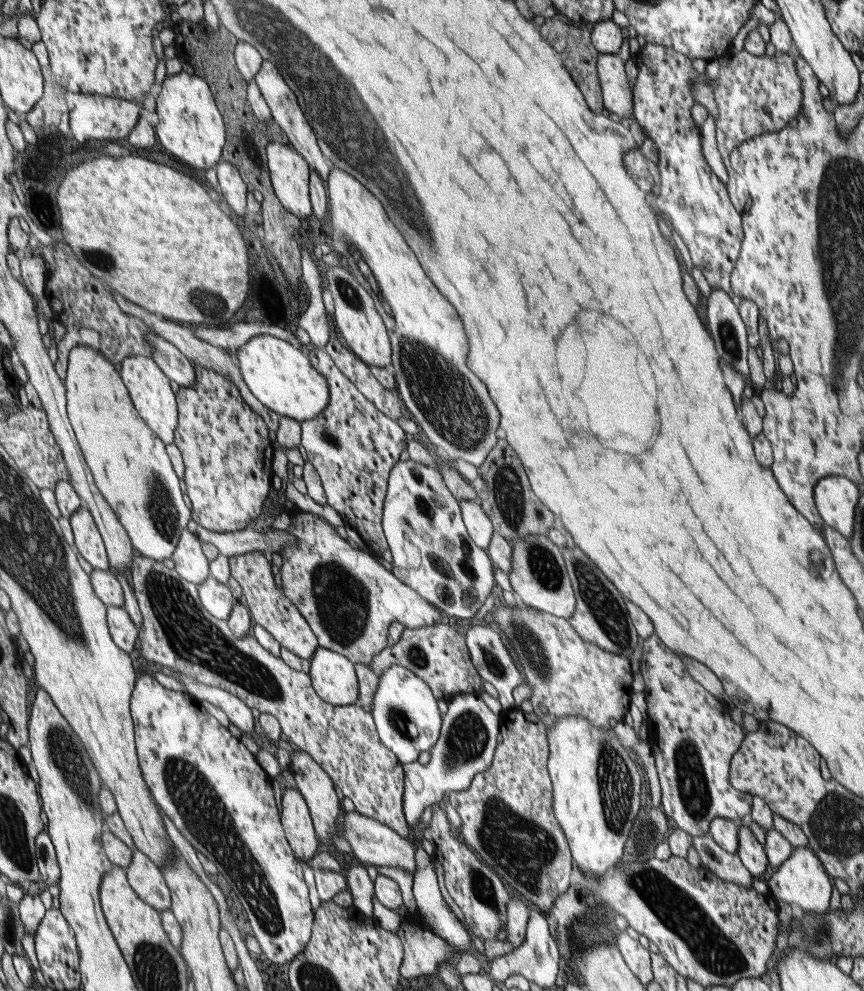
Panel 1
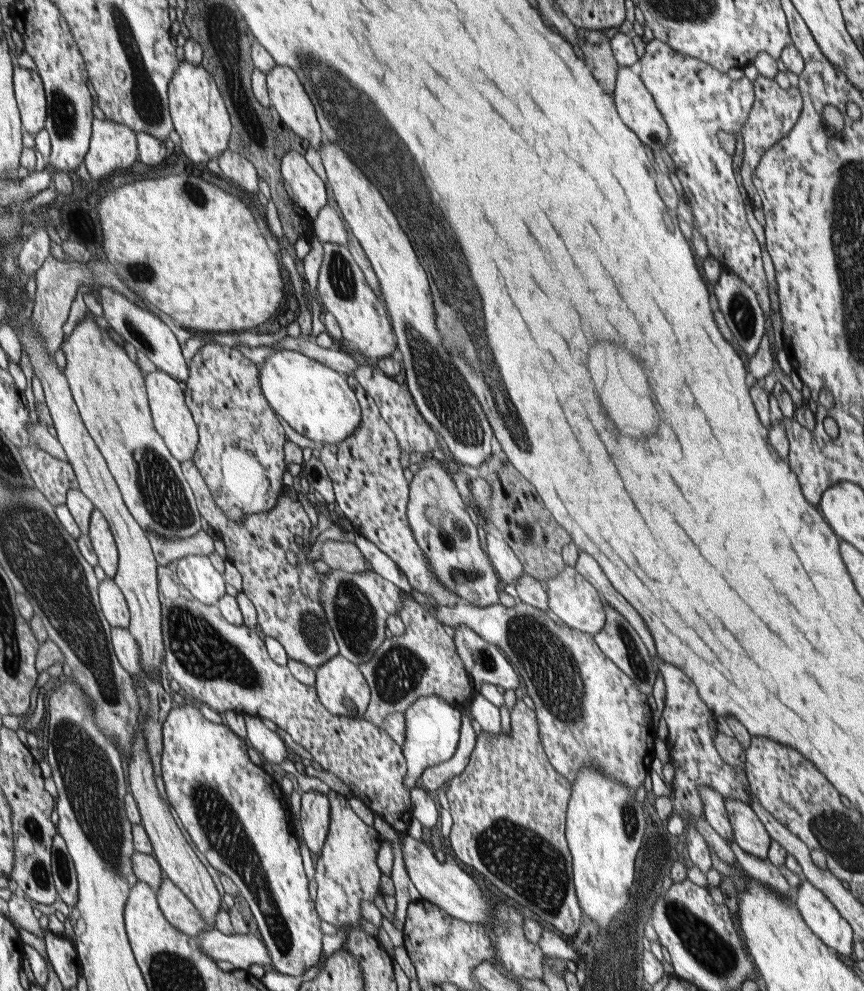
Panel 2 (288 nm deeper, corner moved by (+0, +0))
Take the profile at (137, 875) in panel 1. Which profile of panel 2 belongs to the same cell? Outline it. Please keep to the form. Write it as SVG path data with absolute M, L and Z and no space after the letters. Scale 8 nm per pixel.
M161 876L161 882L155 892L157 892L157 904L165 920L169 920L169 924L173 924L177 930L193 938L205 928L205 922L201 920L201 914L197 912L193 902L173 882Z

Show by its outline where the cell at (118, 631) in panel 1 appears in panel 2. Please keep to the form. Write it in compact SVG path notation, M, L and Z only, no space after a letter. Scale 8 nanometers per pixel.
M111 626L111 644L113 644L113 652L117 654L119 664L127 670L127 672L141 672L141 648L135 640L135 636L123 628L123 626Z

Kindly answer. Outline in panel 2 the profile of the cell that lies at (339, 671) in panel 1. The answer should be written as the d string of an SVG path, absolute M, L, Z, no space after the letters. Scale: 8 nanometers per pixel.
M333 656L315 668L315 684L321 704L337 716L363 718L371 692L359 666L345 656Z

